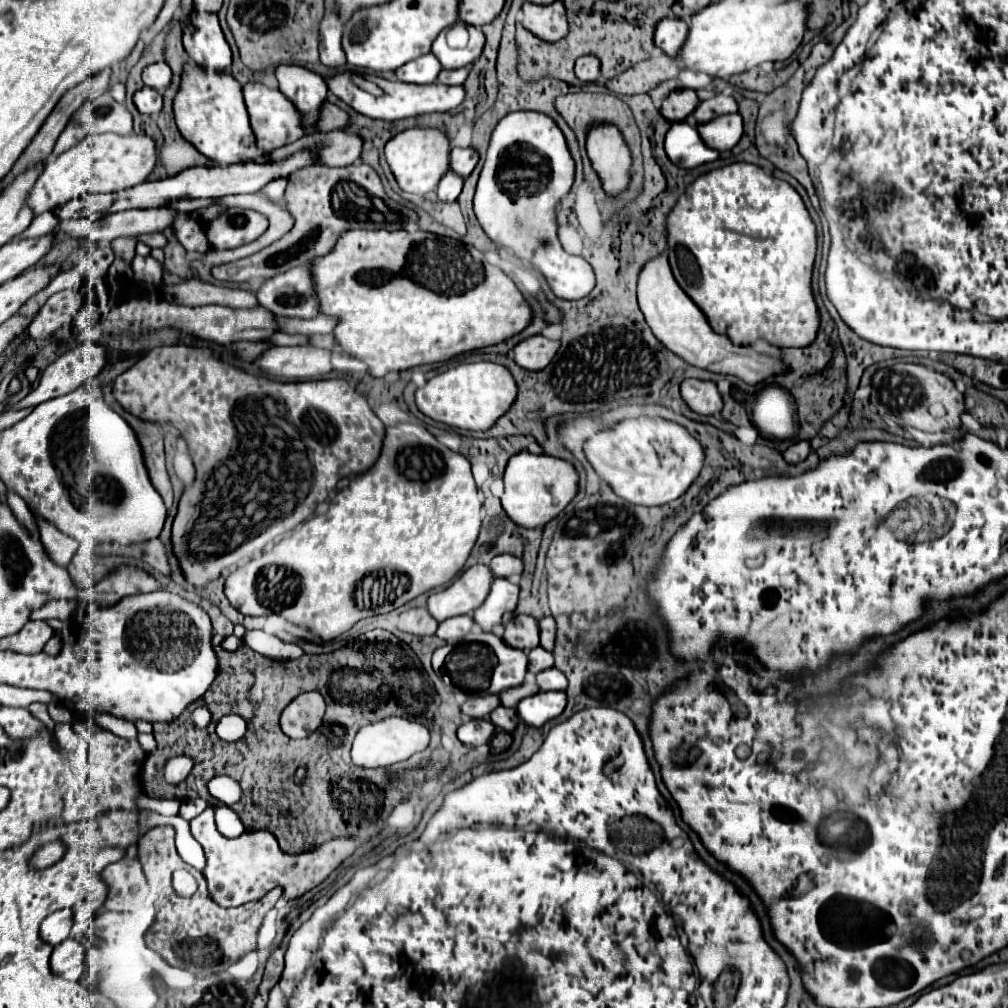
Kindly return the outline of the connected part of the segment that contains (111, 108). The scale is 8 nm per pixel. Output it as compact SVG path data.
M109 94L93 102L85 102L75 114L75 122L85 122L91 134L101 132L117 132L117 134L131 134L133 132L133 116L125 108L125 104L115 102Z

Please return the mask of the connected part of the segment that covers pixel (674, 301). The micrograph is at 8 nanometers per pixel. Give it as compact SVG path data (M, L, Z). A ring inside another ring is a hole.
M659 254L659 258L651 258L651 262L647 262L647 266L643 266L643 270L639 272L637 300L645 316L645 322L651 326L659 342L663 342L663 346L667 346L673 354L677 354L691 366L697 366L697 368L703 368L715 374L731 374L751 386L771 376L787 372L787 364L781 358L757 354L749 346L735 346L731 344L727 336L715 334L705 314L677 286L677 280L673 278L673 272L671 272L671 266L665 254Z

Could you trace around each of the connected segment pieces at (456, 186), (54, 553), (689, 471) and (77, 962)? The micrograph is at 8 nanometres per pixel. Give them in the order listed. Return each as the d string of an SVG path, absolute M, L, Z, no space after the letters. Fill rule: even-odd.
M449 170L441 178L437 194L439 194L439 200L443 200L443 202L455 202L459 198L461 190L463 190L463 178L459 178L459 174L455 174L453 170Z
M35 516L35 524L39 528L41 542L47 548L47 552L51 554L51 558L57 564L67 566L69 560L73 558L75 550L79 548L79 542L63 532L59 532L55 526L51 526L51 522L43 522L43 518L39 518L39 516Z
M663 418L623 420L585 444L589 462L617 496L631 504L663 506L687 492L703 466L701 444L679 424Z
M67 938L59 946L55 946L51 960L49 960L53 974L61 974L69 966L75 968L75 966L81 966L83 962L85 962L85 948L81 942L73 940L73 938Z

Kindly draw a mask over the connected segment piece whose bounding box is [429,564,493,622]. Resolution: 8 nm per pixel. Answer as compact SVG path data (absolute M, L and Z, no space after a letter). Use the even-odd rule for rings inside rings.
M475 564L467 568L451 586L433 592L429 596L429 612L437 622L459 614L473 614L479 608L491 588L491 568L485 564Z

